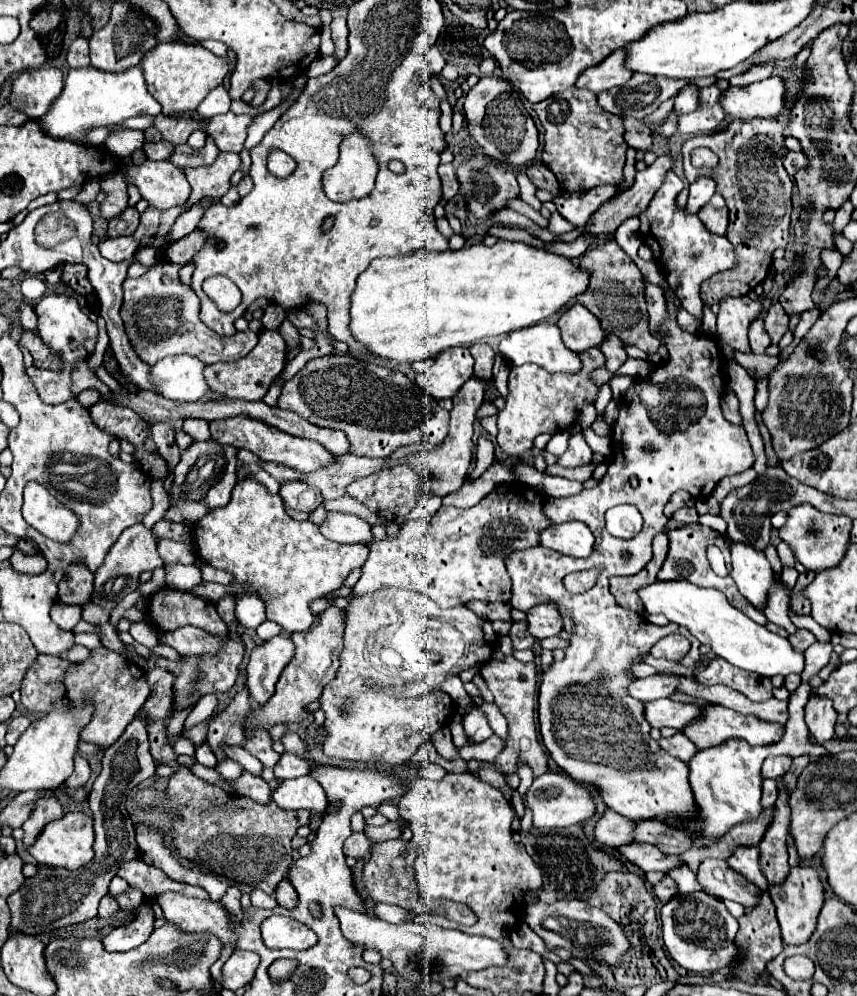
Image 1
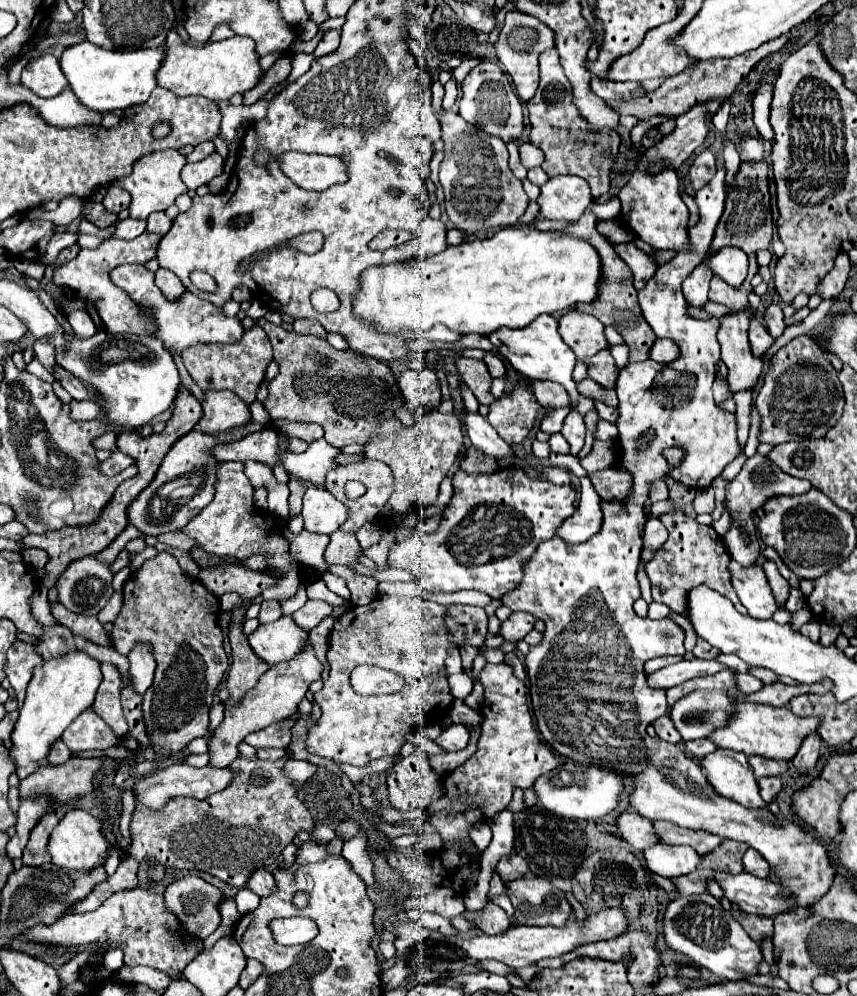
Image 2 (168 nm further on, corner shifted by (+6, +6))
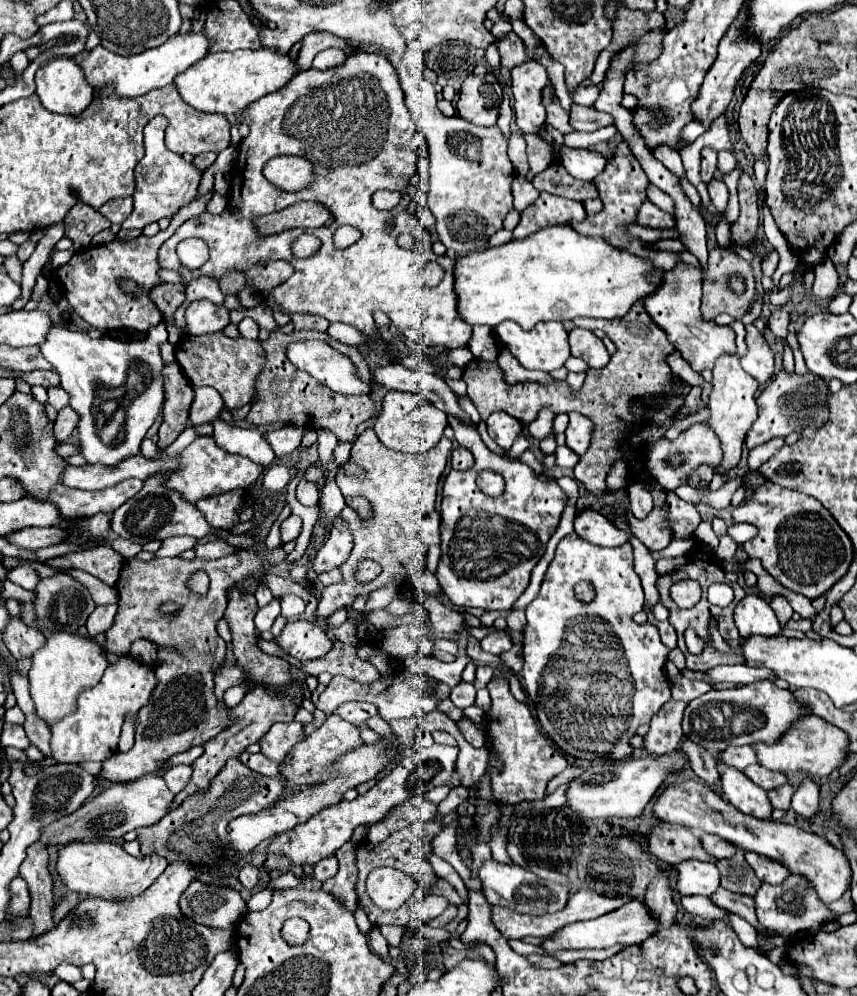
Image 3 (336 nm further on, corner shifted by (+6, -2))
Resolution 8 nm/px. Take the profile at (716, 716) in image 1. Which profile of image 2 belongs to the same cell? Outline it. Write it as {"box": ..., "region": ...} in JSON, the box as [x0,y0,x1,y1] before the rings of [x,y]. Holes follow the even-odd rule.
{"box":[709,702,821,760],"region":[[[739,702],[737,710],[733,714],[733,720],[713,732],[709,738],[721,746],[721,748],[729,748],[735,752],[745,752],[747,756],[757,754],[769,760],[793,760],[793,756],[797,754],[801,742],[815,734],[821,726],[819,718],[811,718],[811,716],[797,716],[789,710],[789,706],[765,706],[765,704],[751,704],[751,702]]]}

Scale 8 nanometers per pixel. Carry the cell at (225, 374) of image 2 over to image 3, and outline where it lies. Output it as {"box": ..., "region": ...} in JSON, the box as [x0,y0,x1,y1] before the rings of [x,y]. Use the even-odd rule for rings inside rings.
{"box":[177,332,265,410],"region":[[[223,332],[205,336],[183,336],[177,344],[177,364],[193,386],[215,388],[229,410],[237,410],[249,404],[255,396],[255,382],[265,368],[265,352],[259,340],[247,338],[227,338]]]}

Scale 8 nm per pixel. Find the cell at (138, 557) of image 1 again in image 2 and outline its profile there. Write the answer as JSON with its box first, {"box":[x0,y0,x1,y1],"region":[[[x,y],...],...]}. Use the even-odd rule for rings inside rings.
{"box":[55,558,113,616],"region":[[[79,558],[55,582],[57,600],[71,612],[95,616],[111,598],[113,574],[109,564],[95,558]]]}

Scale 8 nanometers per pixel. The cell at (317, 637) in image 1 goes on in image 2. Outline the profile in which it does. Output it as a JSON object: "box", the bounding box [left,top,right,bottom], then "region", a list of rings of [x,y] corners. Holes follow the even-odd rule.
{"box":[209,646,323,768],"region":[[[305,646],[305,650],[295,658],[295,660],[289,660],[289,662],[279,662],[275,664],[271,670],[267,670],[257,686],[253,686],[245,696],[243,700],[239,700],[233,708],[227,708],[225,710],[225,718],[223,722],[217,726],[217,730],[209,736],[209,766],[215,766],[215,768],[227,768],[239,754],[237,750],[237,744],[251,732],[255,730],[261,730],[269,724],[275,724],[283,718],[289,718],[289,716],[295,716],[299,710],[297,710],[297,704],[305,698],[307,690],[309,690],[309,684],[319,680],[321,678],[321,672],[323,672],[323,664],[315,658],[315,652],[313,652],[313,646]]]}

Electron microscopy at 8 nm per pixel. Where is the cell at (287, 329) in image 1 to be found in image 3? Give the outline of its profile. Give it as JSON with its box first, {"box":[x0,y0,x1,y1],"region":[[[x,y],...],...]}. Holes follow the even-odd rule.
{"box":[247,332,375,442],"region":[[[271,332],[267,340],[263,340],[263,350],[265,350],[265,368],[261,372],[261,378],[257,378],[257,394],[259,400],[253,404],[251,412],[247,414],[247,420],[257,424],[257,426],[267,426],[267,424],[275,424],[275,422],[283,422],[283,424],[291,424],[291,426],[299,426],[299,428],[327,428],[331,430],[339,442],[355,442],[357,440],[357,426],[363,424],[365,420],[369,420],[375,414],[375,404],[371,400],[371,394],[367,396],[345,396],[345,394],[335,394],[329,388],[325,388],[323,384],[319,384],[315,378],[311,378],[307,372],[297,370],[289,358],[287,358],[287,346],[291,342],[297,340],[307,340],[307,338],[317,338],[327,342],[331,348],[339,350],[341,354],[345,354],[347,358],[351,358],[351,362],[357,368],[357,374],[361,380],[365,382],[373,382],[373,374],[369,370],[369,364],[365,362],[365,358],[357,352],[357,346],[345,346],[337,340],[333,340],[331,336],[327,336],[327,332],[291,332],[291,334],[279,334],[279,332]]]}

